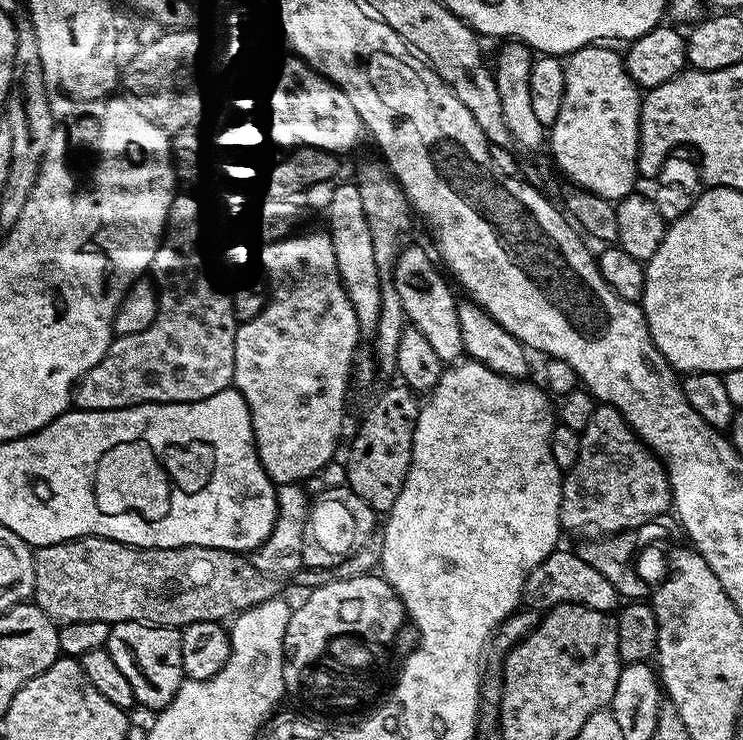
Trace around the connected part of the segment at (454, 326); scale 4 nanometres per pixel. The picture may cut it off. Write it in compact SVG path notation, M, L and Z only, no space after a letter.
M411 244L401 248L394 269L394 287L402 302L404 319L411 327L422 332L423 337L430 342L431 349L438 354L438 358L444 362L459 361L465 355L465 350L462 329L458 326L458 296L452 293L453 285L438 267L437 261L428 257L426 249Z

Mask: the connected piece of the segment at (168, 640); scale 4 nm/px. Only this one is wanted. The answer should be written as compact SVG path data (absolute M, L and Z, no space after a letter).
M122 622L108 630L107 649L110 658L130 681L134 698L139 707L163 710L178 694L186 677L182 670L182 638L179 628L159 628L157 624Z

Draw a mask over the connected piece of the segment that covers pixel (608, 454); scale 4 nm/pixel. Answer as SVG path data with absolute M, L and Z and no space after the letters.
M600 404L590 417L586 430L580 433L578 462L567 469L560 485L560 526L565 533L615 534L635 529L645 521L655 521L664 511L672 508L672 491L668 472L651 448L643 444L636 431L609 404Z

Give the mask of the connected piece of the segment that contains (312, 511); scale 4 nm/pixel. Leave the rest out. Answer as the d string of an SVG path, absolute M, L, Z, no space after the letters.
M347 486L327 488L324 492L315 493L308 510L308 520L305 522L302 538L303 567L308 570L309 568L330 570L338 566L338 562L346 562L346 558L350 558L354 550L359 550L362 542L370 539L377 528L377 513L373 512L372 507L366 502L362 502L362 498L358 498L358 494L354 494L351 488Z

